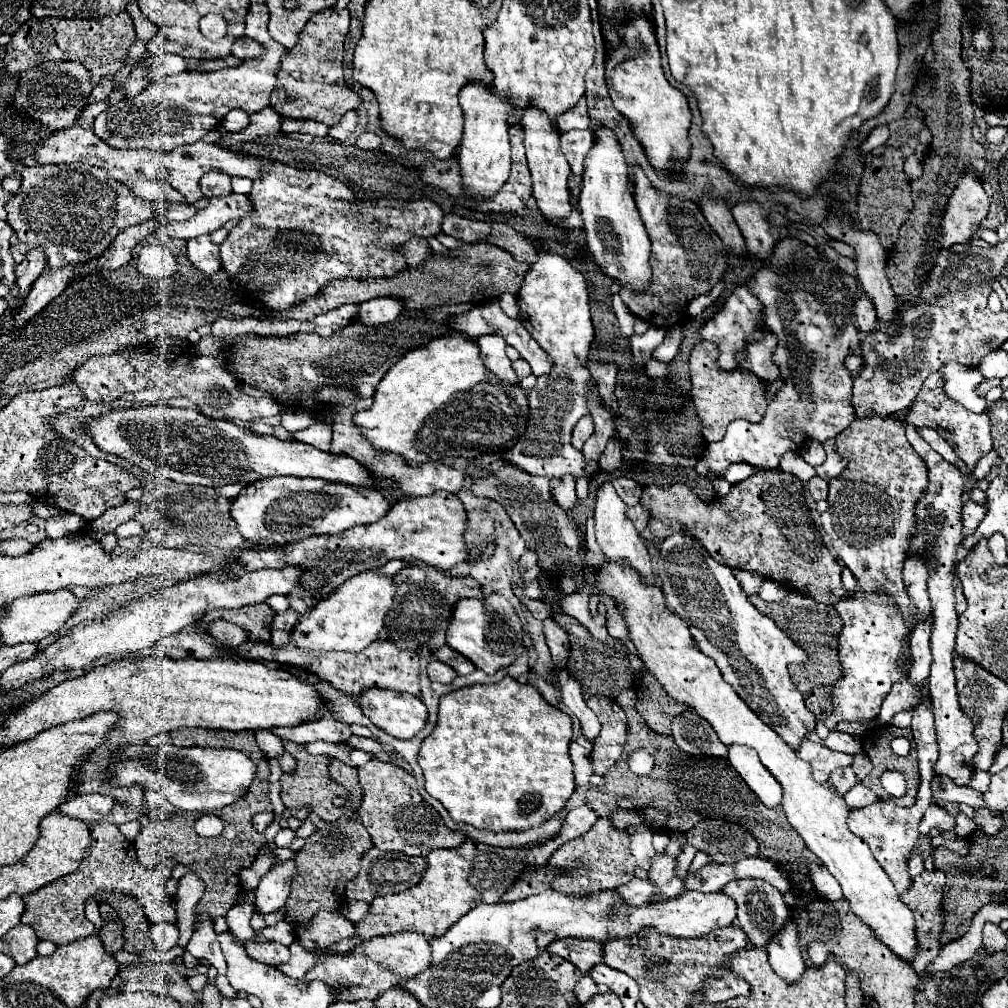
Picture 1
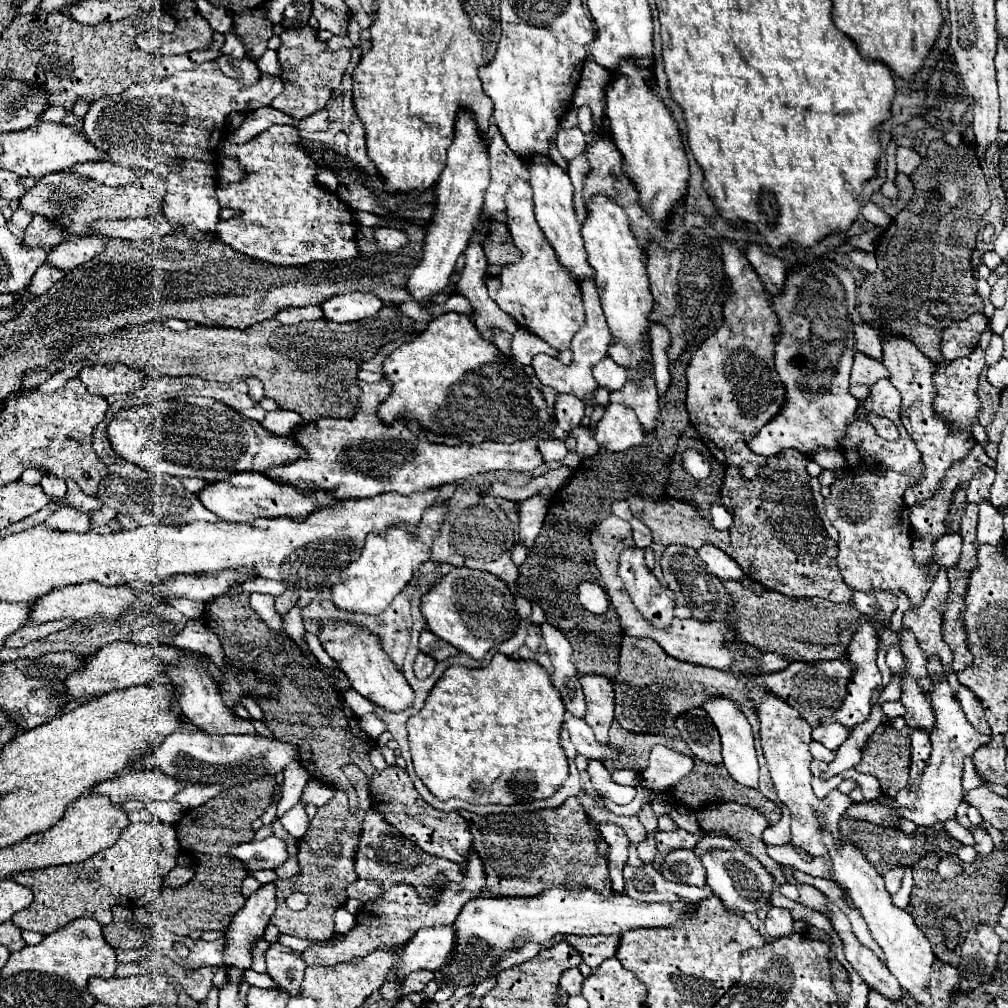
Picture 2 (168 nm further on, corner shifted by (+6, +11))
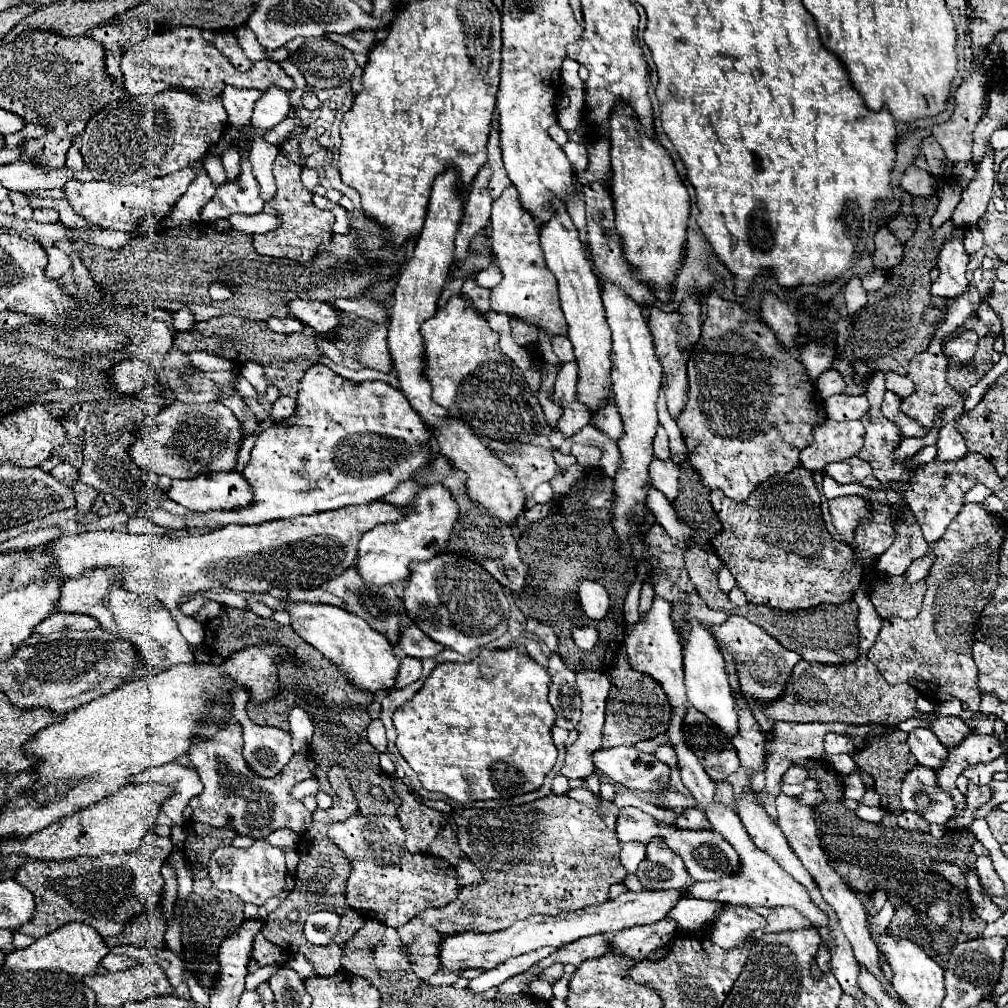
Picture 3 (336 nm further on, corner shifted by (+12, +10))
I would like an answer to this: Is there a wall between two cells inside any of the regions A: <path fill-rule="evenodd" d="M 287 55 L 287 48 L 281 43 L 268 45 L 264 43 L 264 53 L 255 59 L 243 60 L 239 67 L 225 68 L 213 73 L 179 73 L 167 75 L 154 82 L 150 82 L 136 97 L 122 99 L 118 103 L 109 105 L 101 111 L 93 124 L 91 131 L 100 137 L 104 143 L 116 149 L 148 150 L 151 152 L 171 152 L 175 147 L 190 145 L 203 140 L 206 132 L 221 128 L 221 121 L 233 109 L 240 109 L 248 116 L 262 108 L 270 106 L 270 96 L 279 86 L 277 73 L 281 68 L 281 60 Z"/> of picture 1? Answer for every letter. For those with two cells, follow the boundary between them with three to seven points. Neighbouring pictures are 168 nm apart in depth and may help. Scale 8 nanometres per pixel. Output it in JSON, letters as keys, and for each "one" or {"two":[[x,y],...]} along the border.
{"A":"one"}

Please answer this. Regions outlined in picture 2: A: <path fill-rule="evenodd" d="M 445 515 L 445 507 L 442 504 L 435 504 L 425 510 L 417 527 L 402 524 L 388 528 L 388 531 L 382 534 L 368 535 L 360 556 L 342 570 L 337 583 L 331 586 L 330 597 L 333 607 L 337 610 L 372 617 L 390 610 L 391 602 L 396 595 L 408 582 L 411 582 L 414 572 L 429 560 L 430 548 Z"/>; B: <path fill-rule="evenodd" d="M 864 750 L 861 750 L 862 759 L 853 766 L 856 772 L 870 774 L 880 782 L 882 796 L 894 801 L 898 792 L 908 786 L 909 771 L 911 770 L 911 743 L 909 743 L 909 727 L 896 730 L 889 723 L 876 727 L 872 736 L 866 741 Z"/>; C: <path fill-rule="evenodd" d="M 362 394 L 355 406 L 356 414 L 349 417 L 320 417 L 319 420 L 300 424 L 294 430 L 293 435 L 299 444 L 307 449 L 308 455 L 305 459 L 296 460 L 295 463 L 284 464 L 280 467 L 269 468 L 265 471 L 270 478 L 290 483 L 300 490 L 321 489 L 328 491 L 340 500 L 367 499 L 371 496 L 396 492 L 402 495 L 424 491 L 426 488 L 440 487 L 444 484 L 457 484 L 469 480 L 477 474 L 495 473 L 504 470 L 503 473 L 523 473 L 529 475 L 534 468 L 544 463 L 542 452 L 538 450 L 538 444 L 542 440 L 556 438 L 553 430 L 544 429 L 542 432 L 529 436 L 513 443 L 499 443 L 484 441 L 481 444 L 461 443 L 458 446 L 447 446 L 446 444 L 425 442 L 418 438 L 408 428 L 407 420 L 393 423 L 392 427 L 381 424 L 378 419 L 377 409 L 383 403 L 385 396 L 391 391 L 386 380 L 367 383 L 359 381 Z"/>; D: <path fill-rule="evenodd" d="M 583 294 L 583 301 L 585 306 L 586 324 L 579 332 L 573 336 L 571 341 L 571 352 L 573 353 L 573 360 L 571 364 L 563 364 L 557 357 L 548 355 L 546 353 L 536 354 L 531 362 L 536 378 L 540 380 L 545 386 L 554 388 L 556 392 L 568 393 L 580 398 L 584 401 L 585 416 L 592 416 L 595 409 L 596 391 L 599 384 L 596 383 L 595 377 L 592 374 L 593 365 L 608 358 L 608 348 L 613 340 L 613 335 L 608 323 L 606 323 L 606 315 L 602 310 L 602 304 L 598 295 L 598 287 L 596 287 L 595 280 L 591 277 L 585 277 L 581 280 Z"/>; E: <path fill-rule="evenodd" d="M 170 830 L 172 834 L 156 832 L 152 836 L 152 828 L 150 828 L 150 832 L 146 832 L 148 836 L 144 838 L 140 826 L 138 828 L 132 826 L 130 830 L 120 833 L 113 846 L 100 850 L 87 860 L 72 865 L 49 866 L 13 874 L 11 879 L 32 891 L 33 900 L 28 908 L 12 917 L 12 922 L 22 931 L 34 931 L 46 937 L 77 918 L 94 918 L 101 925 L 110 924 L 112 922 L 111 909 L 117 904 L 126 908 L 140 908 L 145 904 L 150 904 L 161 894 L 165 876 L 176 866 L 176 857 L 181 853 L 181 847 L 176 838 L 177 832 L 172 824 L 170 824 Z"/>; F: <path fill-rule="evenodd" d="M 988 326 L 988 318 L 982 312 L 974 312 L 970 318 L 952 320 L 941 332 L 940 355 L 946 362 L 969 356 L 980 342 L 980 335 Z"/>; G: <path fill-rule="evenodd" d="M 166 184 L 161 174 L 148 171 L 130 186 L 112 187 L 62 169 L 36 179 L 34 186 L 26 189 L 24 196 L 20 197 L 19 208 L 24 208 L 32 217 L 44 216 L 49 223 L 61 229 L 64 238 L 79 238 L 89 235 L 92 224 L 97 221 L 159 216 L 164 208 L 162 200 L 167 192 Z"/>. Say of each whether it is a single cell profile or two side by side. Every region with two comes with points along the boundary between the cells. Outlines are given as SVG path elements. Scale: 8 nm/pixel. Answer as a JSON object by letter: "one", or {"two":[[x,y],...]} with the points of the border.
{"A":"one","B":"one","C":"one","D":"one","E":"one","F":"one","G":"one"}

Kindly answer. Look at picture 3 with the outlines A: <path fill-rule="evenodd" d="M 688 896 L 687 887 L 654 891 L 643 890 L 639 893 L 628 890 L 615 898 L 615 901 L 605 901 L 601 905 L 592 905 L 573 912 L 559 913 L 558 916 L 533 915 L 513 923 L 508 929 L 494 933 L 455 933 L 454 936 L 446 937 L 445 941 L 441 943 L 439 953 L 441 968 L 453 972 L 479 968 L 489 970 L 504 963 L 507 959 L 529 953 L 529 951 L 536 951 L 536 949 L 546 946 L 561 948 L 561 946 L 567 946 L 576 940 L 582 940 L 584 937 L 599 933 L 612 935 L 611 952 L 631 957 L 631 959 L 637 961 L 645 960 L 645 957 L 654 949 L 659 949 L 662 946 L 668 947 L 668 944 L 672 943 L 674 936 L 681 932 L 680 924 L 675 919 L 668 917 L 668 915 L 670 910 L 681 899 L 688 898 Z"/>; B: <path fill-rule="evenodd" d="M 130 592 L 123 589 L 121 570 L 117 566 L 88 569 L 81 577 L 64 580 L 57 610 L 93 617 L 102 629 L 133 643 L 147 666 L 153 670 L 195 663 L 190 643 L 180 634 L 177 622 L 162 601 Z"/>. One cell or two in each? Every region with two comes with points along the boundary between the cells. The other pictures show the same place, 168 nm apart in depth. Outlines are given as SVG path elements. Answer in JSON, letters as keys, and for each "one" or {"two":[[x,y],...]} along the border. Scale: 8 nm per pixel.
{"A":{"two":[[667,916],[655,922],[622,928],[611,934]]},"B":"one"}

